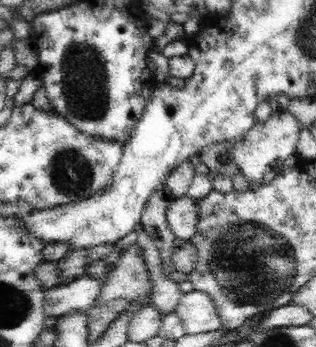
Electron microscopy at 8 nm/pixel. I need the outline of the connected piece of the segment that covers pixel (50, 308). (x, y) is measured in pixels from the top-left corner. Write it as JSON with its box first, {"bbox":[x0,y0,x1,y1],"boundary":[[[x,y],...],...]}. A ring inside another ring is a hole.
{"bbox":[44,275,104,318],"boundary":[[[82,275],[68,284],[46,290],[44,318],[60,317],[68,312],[74,312],[74,310],[82,312],[90,310],[102,292],[104,277],[95,278],[91,275]]]}

